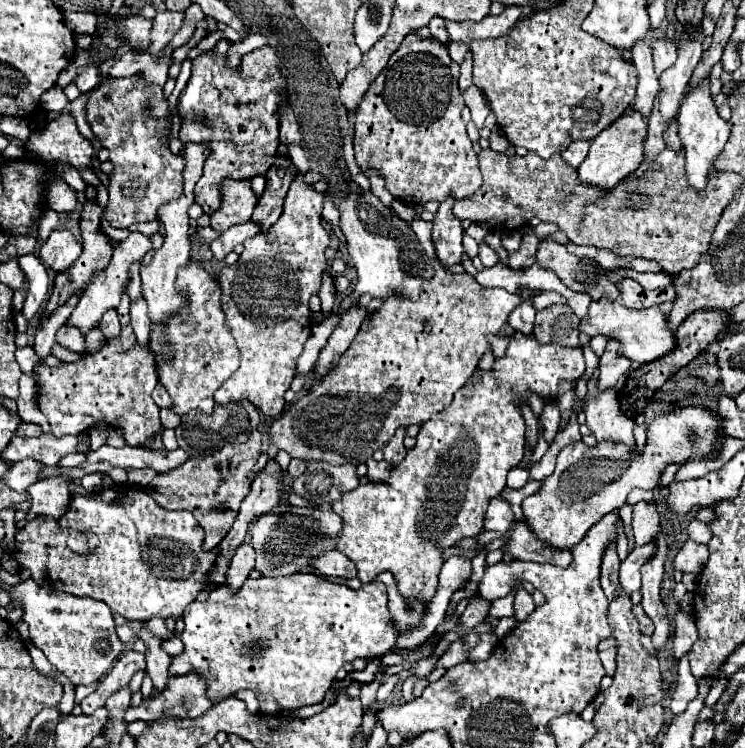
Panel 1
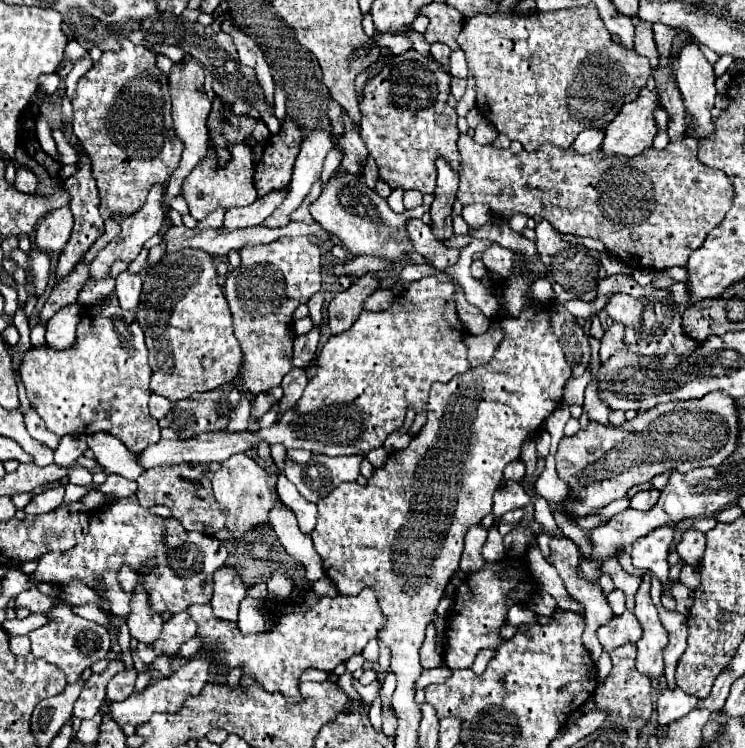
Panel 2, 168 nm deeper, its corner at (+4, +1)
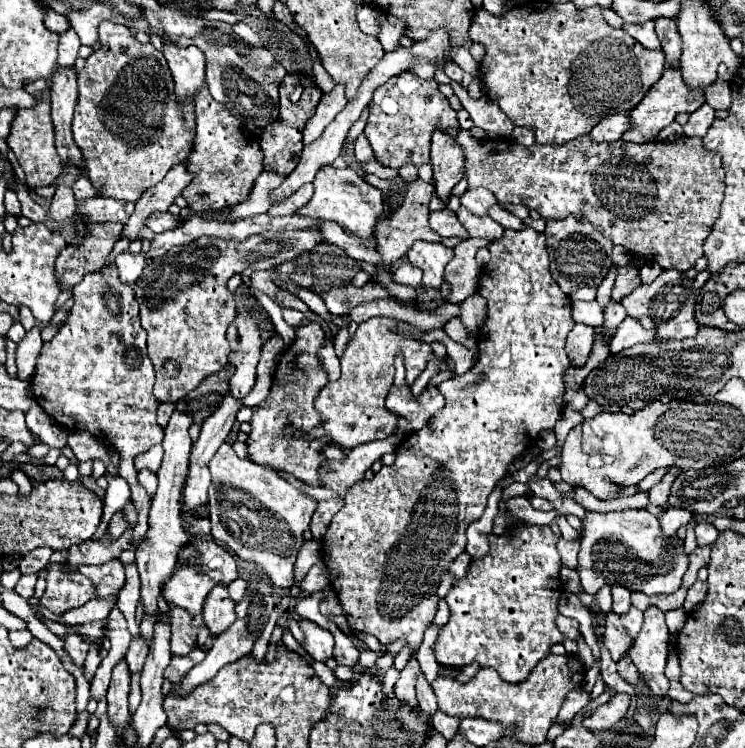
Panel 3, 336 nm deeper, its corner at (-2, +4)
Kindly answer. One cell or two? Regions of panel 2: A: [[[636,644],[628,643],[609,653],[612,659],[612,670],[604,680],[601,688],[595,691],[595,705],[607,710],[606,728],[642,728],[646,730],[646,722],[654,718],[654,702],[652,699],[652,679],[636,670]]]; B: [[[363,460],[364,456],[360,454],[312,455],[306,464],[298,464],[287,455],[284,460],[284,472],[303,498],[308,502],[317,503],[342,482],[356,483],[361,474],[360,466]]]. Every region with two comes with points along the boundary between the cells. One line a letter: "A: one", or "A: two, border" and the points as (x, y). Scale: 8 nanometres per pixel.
A: one
B: one

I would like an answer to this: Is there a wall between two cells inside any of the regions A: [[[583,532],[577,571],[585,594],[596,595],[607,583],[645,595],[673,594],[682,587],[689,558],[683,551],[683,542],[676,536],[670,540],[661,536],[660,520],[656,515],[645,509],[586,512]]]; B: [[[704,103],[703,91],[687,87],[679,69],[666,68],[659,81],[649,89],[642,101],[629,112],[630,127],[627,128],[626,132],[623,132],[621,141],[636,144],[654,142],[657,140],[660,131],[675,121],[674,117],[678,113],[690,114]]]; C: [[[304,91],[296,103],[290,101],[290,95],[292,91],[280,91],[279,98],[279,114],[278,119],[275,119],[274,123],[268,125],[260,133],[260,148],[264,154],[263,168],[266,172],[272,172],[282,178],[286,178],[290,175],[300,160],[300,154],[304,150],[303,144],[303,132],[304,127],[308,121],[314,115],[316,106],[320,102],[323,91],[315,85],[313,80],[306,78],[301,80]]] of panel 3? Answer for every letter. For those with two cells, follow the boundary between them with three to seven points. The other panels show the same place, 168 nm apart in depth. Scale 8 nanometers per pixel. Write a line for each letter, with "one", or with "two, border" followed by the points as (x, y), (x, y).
A: one
B: one
C: one

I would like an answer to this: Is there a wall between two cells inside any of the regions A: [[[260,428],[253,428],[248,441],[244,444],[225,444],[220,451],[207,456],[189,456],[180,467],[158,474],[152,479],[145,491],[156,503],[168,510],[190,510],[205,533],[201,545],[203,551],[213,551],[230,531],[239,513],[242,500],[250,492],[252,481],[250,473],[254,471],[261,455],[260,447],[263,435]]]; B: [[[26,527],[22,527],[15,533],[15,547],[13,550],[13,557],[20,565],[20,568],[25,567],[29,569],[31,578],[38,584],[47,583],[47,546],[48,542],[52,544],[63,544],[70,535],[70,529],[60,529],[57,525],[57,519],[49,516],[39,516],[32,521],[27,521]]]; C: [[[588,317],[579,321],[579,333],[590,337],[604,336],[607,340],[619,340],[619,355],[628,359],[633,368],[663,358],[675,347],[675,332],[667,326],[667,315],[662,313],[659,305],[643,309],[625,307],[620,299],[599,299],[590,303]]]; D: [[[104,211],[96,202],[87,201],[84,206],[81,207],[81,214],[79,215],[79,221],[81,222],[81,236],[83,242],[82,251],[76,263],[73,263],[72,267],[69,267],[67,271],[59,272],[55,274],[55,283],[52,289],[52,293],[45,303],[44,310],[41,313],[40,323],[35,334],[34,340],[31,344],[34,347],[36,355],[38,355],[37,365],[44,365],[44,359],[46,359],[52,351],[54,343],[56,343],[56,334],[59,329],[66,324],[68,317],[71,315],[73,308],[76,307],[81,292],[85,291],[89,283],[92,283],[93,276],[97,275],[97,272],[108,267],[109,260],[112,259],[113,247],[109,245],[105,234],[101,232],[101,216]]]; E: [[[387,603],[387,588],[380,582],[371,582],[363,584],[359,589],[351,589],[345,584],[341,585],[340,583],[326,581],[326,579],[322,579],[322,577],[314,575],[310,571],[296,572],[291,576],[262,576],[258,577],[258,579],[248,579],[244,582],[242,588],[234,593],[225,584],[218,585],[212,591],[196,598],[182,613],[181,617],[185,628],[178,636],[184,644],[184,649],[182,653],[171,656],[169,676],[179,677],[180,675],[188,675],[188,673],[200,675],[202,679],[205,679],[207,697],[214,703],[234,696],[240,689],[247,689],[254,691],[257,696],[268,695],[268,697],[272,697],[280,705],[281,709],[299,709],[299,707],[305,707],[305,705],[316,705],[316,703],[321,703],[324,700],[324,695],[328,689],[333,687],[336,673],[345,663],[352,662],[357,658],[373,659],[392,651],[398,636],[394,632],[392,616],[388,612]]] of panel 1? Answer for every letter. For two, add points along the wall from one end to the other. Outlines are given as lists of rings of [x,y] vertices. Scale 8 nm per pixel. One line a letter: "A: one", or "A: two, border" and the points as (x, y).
A: one
B: one
C: one
D: two, border (80, 294), (77, 293), (70, 296), (40, 322)
E: one

